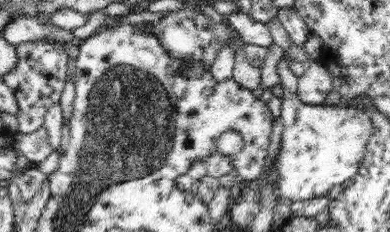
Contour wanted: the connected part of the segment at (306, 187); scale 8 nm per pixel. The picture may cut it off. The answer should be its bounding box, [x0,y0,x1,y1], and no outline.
[274,70,373,202]

